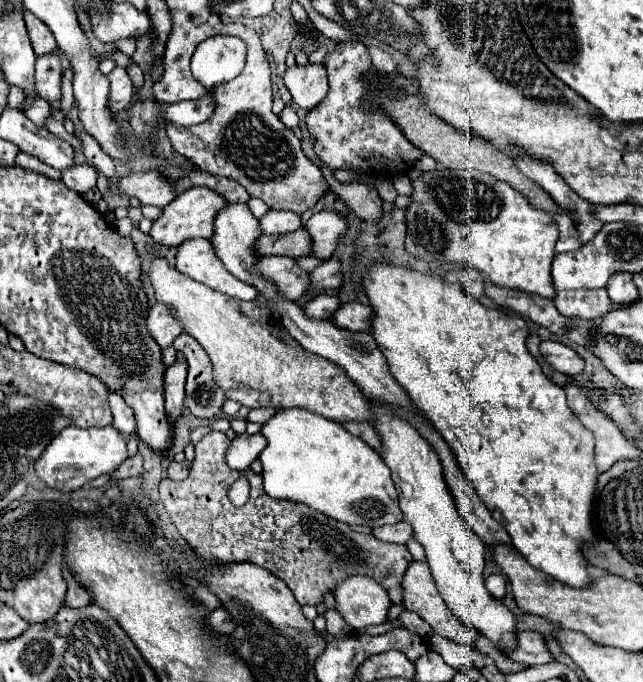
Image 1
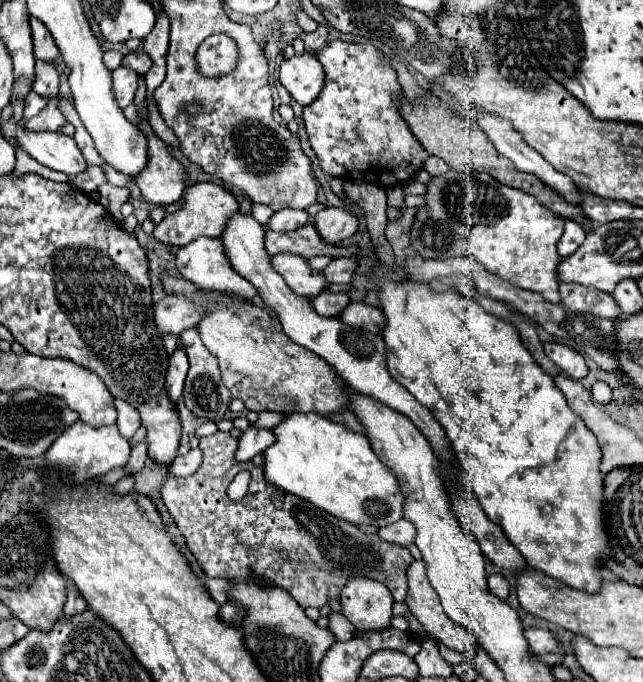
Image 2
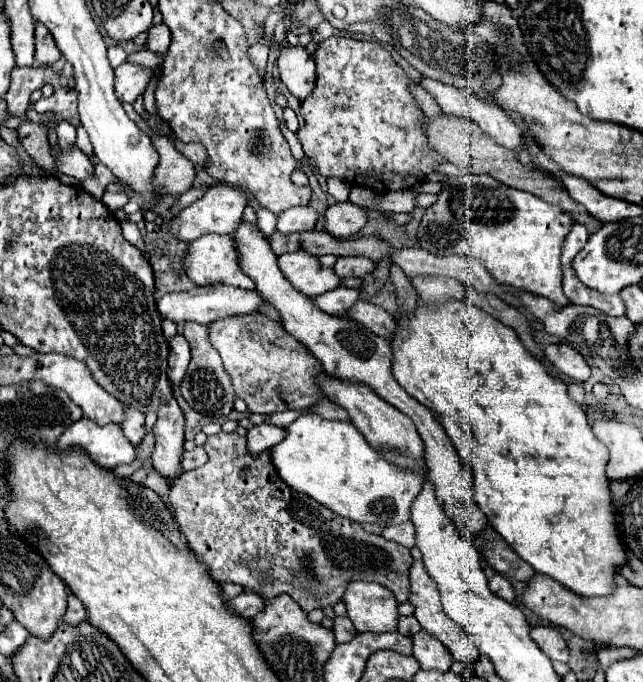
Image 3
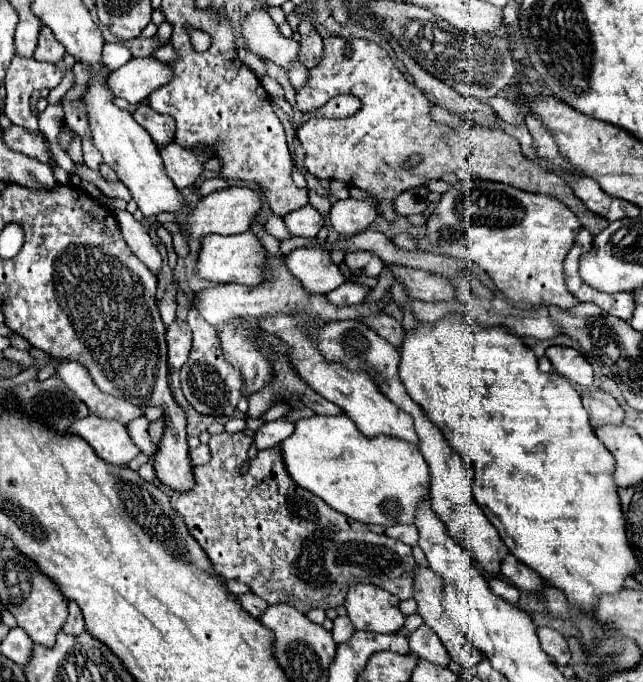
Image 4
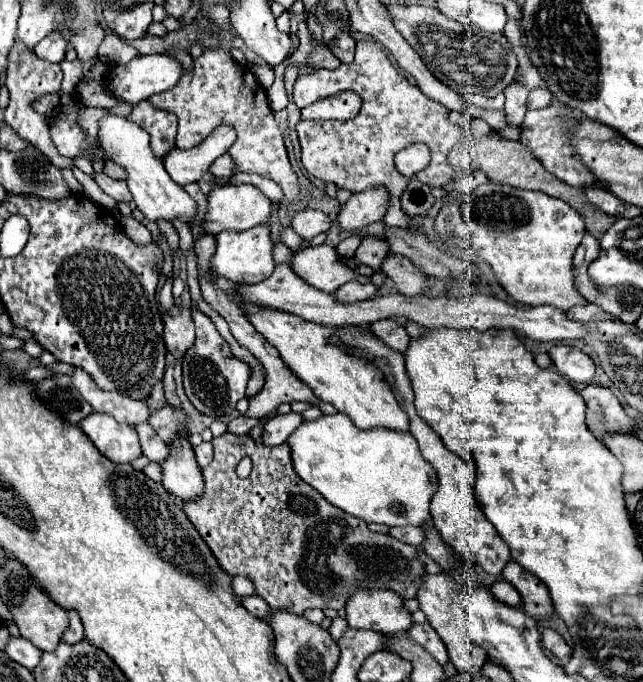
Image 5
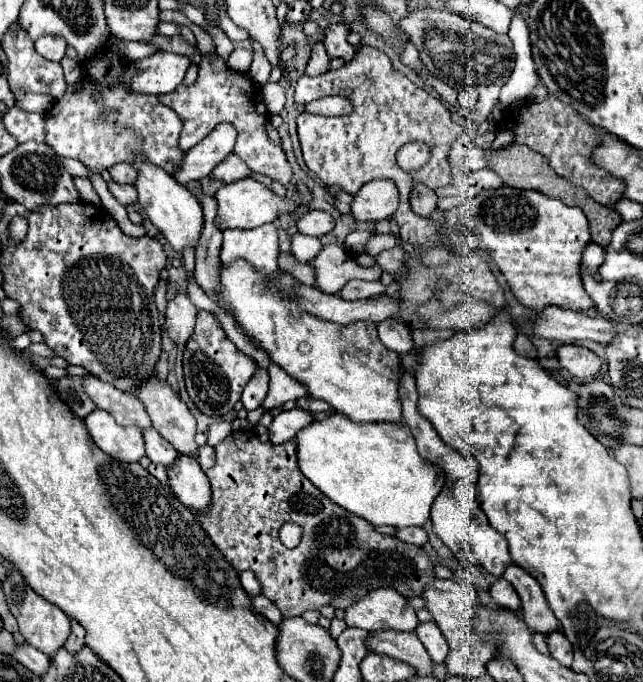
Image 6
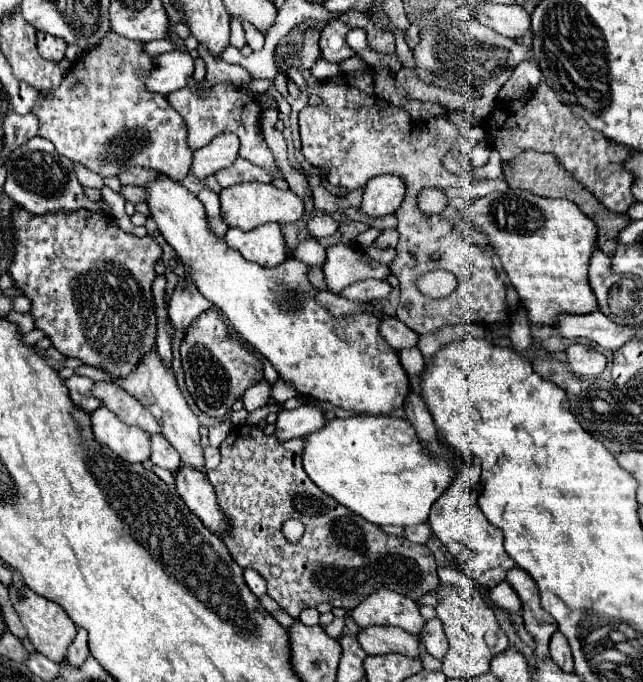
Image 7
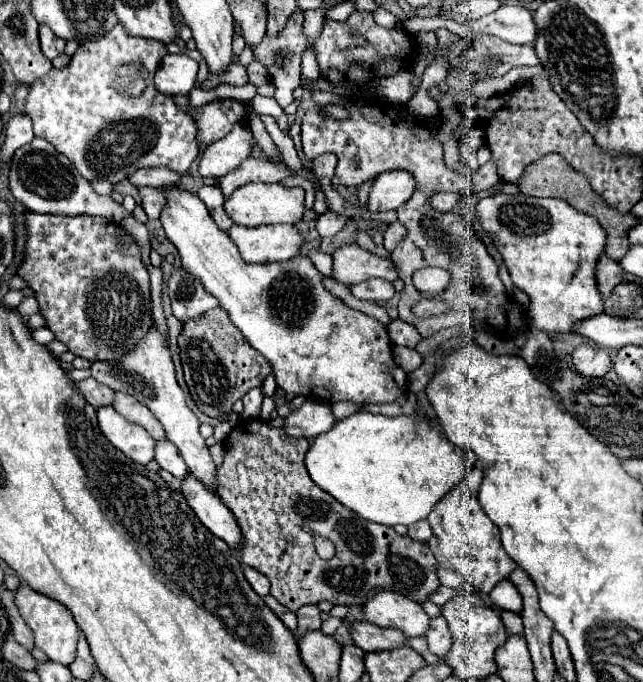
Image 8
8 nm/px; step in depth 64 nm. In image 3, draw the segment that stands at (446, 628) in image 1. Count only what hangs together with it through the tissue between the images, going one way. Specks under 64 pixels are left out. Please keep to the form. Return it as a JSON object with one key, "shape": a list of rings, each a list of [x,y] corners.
{"shape":[[[414,562],[414,564],[412,564],[412,568],[410,568],[410,584],[412,584],[412,588],[410,588],[410,602],[412,602],[414,608],[416,608],[414,616],[416,616],[416,620],[422,624],[422,628],[424,628],[426,632],[438,636],[440,642],[448,648],[448,652],[452,654],[454,660],[464,662],[466,666],[472,666],[472,664],[478,660],[478,648],[468,640],[466,632],[464,632],[456,622],[452,622],[452,620],[444,614],[442,604],[440,604],[438,586],[436,586],[436,582],[430,578],[430,574],[426,572],[426,566],[424,566],[422,562]]]}

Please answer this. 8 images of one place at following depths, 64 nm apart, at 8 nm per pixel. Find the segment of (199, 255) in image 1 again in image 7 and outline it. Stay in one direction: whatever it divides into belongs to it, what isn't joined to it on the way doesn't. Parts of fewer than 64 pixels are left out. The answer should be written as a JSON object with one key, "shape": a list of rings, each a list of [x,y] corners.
{"shape":[[[262,224],[260,228],[248,232],[230,228],[226,240],[228,246],[242,252],[248,262],[272,268],[286,260],[286,240],[280,224]]]}

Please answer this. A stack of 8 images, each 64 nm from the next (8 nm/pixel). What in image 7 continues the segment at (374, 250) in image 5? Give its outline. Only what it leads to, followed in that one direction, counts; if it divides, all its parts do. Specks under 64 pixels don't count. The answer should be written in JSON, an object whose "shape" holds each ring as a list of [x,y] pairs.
{"shape":[[[390,228],[390,230],[384,230],[380,236],[378,236],[378,240],[376,240],[376,244],[378,244],[378,248],[396,248],[396,244],[398,244],[398,230],[396,228]]]}

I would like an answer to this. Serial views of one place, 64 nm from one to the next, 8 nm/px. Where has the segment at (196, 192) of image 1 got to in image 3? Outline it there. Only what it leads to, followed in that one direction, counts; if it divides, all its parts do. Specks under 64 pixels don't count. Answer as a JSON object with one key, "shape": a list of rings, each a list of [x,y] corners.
{"shape":[[[214,184],[208,188],[206,196],[184,208],[172,222],[170,222],[170,232],[178,236],[182,242],[192,242],[208,232],[216,234],[232,234],[240,222],[244,220],[244,208],[248,206],[248,196],[240,188],[224,186],[224,184]]]}

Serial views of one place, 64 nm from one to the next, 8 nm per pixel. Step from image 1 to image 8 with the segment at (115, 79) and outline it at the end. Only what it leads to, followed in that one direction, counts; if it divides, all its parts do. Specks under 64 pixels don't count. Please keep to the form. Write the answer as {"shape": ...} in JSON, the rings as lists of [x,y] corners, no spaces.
{"shape":[[[166,54],[156,70],[156,88],[170,96],[188,96],[196,84],[198,62],[186,54]]]}

